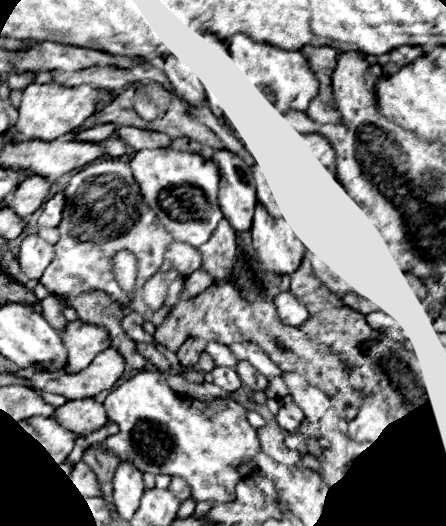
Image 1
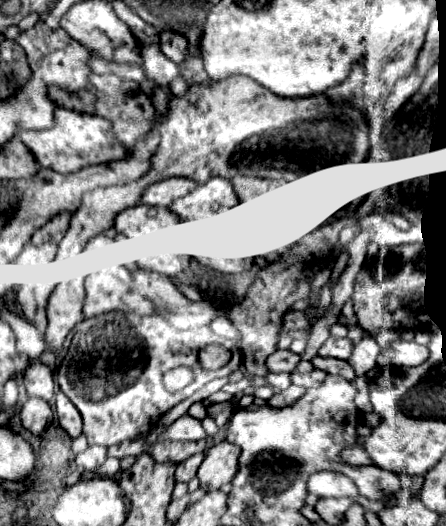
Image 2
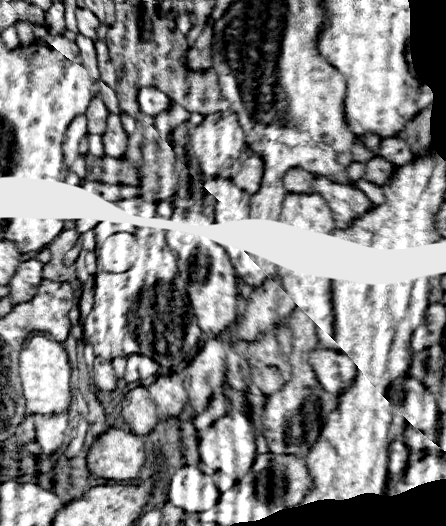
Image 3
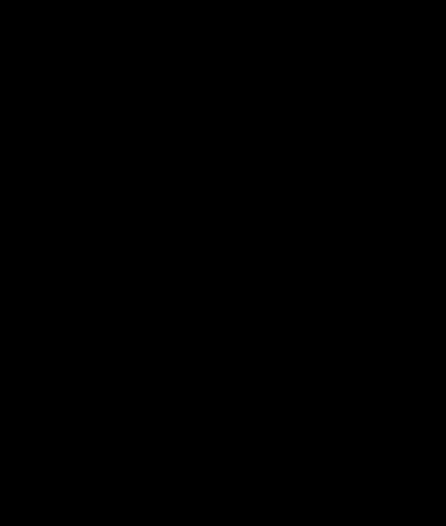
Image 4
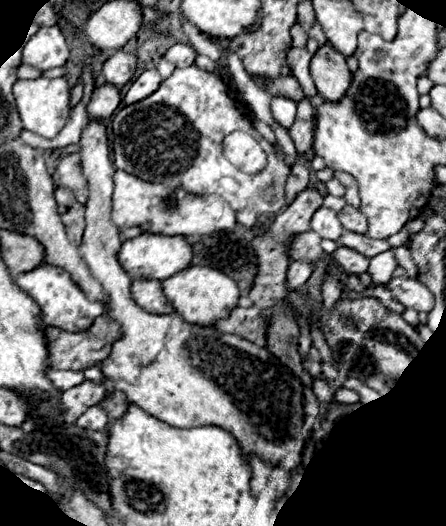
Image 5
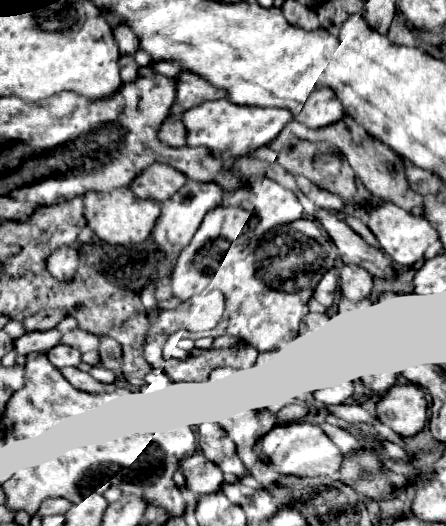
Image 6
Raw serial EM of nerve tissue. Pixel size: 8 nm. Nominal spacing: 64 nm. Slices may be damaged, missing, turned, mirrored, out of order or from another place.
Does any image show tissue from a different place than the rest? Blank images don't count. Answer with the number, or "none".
none

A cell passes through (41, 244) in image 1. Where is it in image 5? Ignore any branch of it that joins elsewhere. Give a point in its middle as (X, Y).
(181, 55)

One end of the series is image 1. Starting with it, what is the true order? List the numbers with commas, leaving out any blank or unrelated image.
1, 6, 3, 5, 2

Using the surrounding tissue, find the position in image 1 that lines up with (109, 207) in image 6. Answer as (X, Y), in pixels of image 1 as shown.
(285, 240)

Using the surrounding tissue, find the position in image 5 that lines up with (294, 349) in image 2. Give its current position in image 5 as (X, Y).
(325, 242)

